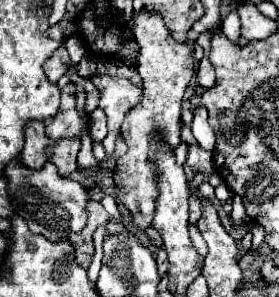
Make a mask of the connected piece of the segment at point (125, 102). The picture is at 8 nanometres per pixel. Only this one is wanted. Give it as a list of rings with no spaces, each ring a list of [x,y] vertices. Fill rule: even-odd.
[[[90,75],[92,85],[100,91],[100,107],[106,111],[110,125],[108,125],[108,137],[102,141],[106,151],[106,159],[101,162],[105,164],[107,159],[114,155],[114,141],[116,141],[116,129],[122,125],[124,115],[138,105],[140,101],[140,89],[132,85],[128,79],[110,77],[110,75]]]

